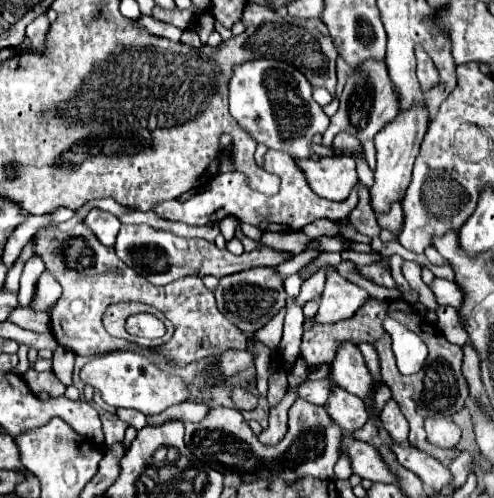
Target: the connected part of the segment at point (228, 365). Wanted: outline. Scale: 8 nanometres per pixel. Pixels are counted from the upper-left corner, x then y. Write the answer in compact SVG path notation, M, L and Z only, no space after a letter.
M229 350L225 354L221 354L221 362L217 366L217 372L223 374L225 378L233 376L239 370L245 370L247 366L253 364L253 358L247 350Z

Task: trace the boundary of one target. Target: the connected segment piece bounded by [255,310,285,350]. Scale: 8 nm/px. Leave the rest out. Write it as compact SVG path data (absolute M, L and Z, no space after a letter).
M281 310L281 314L277 314L277 318L273 318L265 328L261 328L259 332L257 332L257 340L261 340L263 344L267 344L271 350L275 350L277 346L279 346L279 342L281 342L281 332L283 332L283 312L285 310Z

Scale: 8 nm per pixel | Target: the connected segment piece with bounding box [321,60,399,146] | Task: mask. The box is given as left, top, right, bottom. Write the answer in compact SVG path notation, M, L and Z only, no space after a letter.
M367 60L359 68L355 68L351 72L351 76L347 78L347 84L345 84L345 90L343 90L339 102L341 102L341 106L339 106L337 114L331 118L331 124L323 134L323 142L321 142L323 146L329 146L333 142L333 136L339 130L347 130L347 132L355 134L359 140L365 140L365 138L373 138L381 130L381 126L391 122L399 114L399 98L397 98L393 82L389 78L385 60L379 60L379 62Z

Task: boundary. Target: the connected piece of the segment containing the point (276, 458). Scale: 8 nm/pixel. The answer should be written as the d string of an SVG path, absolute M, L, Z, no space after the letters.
M297 398L291 406L289 430L277 446L263 446L255 442L251 428L245 424L243 416L233 408L213 406L201 422L185 424L185 444L189 446L189 450L207 466L221 470L227 476L235 472L235 476L243 482L257 482L269 476L281 476L287 482L293 482L293 478L301 478L301 474L331 480L333 466L341 454L341 438L343 428L339 428L331 420L325 406L311 404L303 398Z

